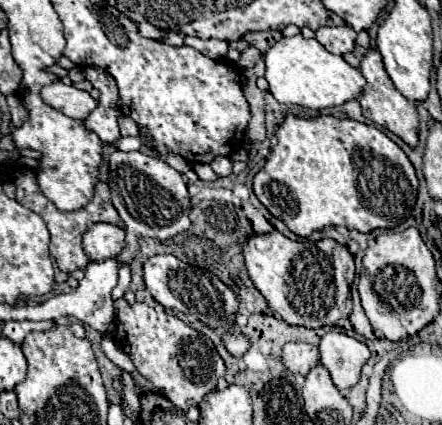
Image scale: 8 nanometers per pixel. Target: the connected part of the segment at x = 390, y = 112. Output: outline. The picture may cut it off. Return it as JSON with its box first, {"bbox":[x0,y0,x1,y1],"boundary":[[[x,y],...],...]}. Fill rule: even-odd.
{"bbox":[358,50,418,148],"boundary":[[[370,50],[362,62],[360,62],[360,72],[362,76],[366,78],[366,88],[364,88],[364,96],[358,100],[360,106],[362,106],[362,114],[372,120],[374,124],[390,130],[392,134],[396,134],[398,138],[402,138],[410,148],[414,148],[418,144],[418,112],[416,112],[416,106],[414,102],[406,100],[398,90],[396,86],[392,84],[390,76],[386,74],[384,70],[384,64],[382,64],[382,56],[378,50]]]}

